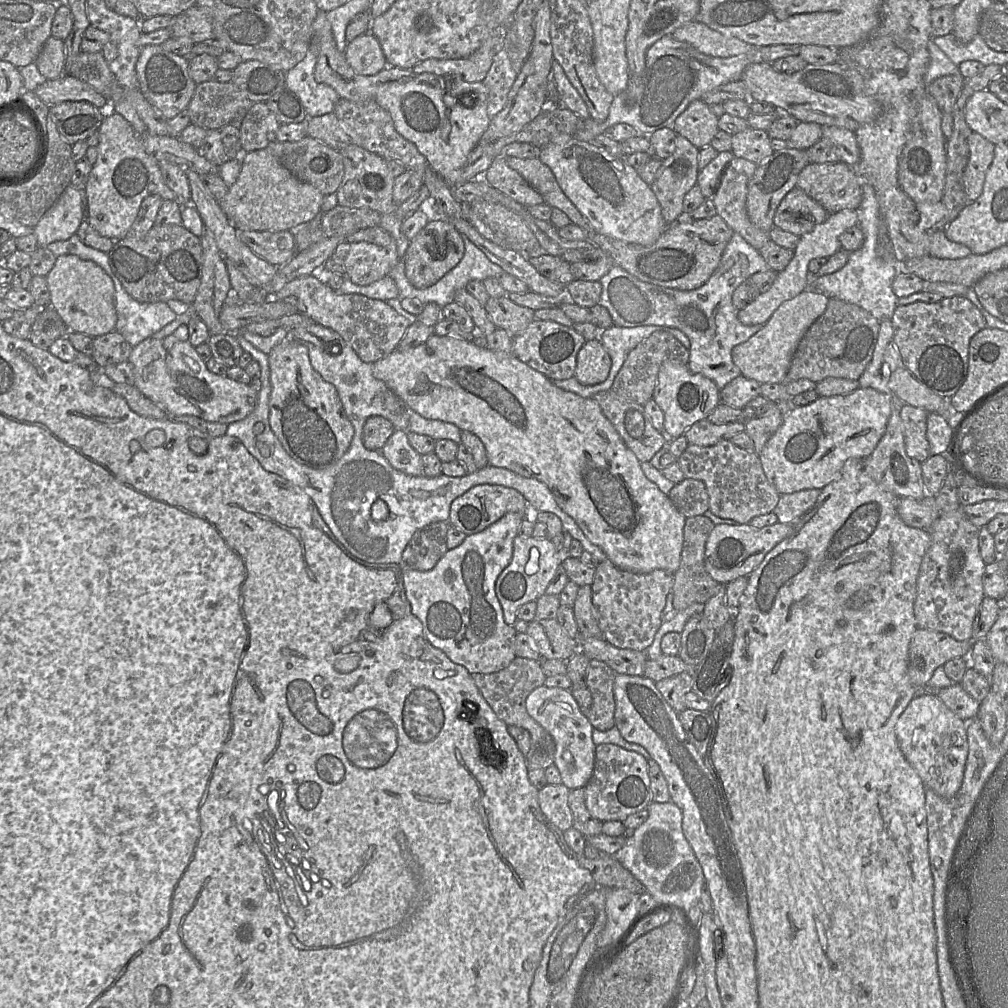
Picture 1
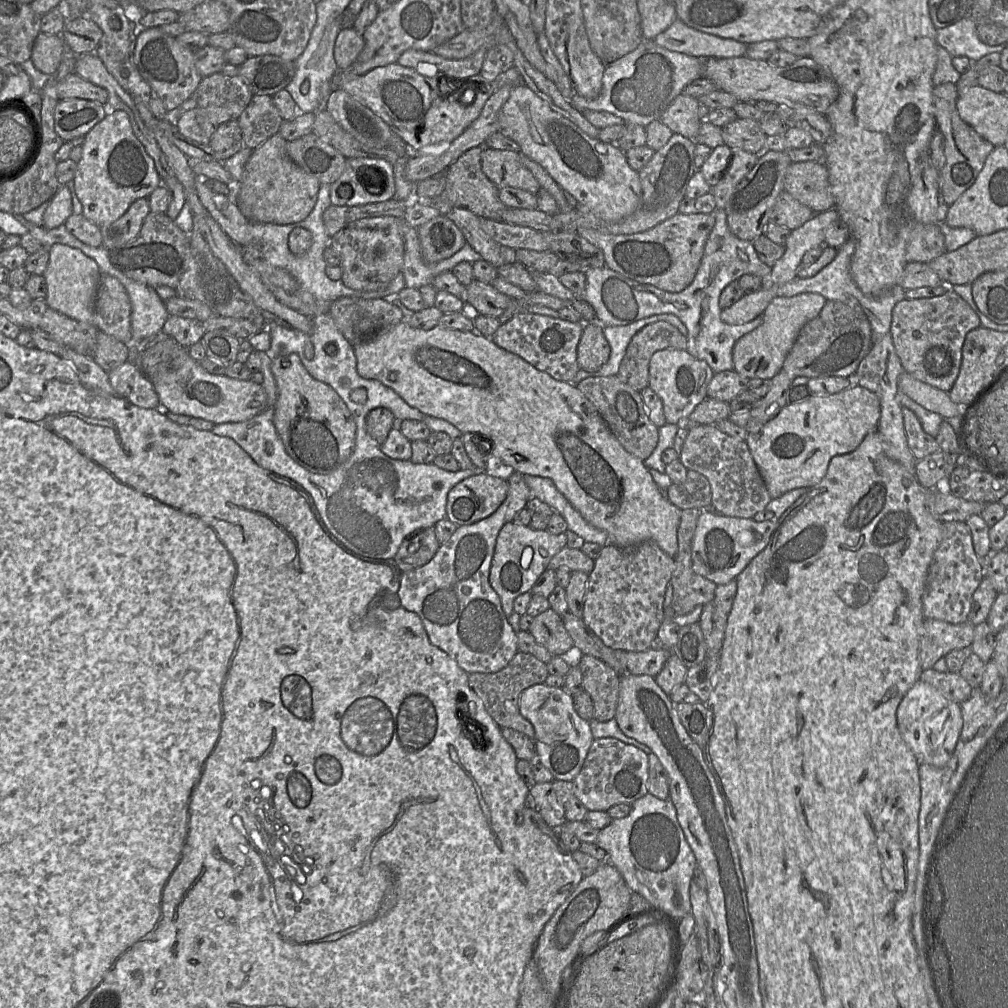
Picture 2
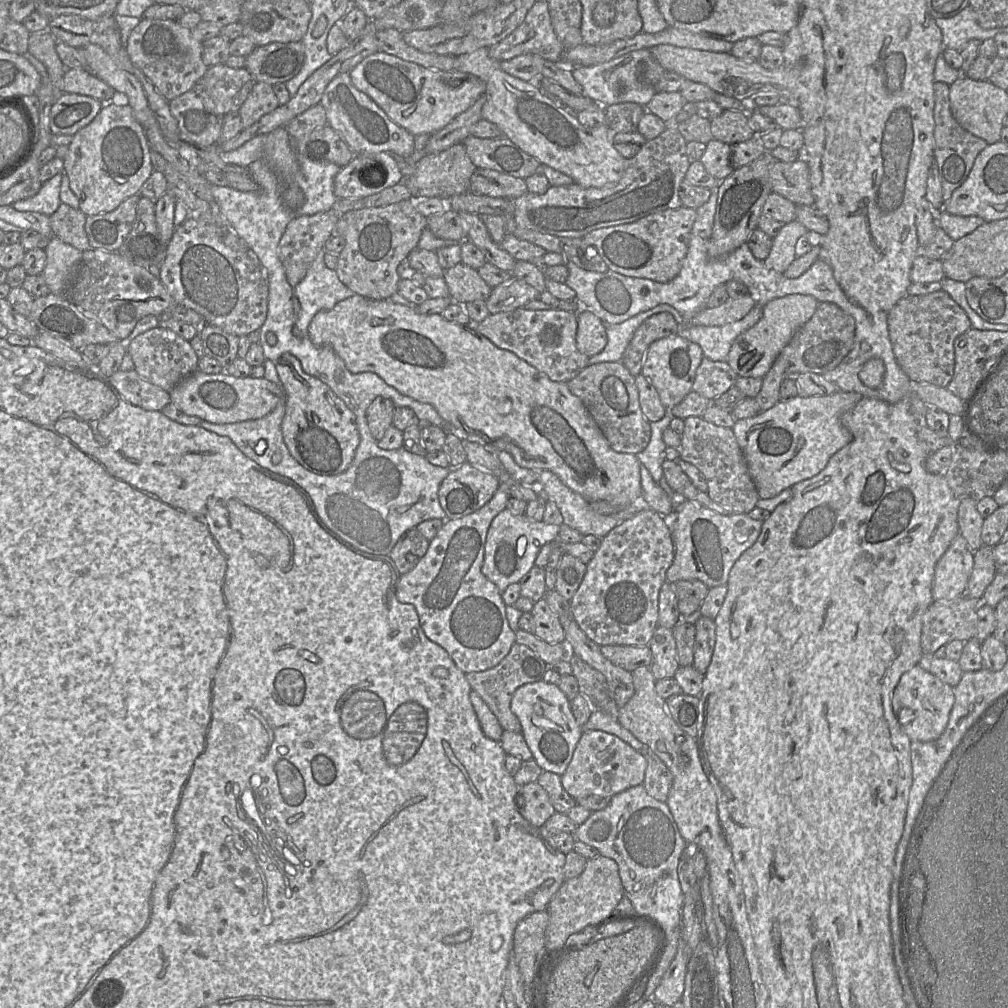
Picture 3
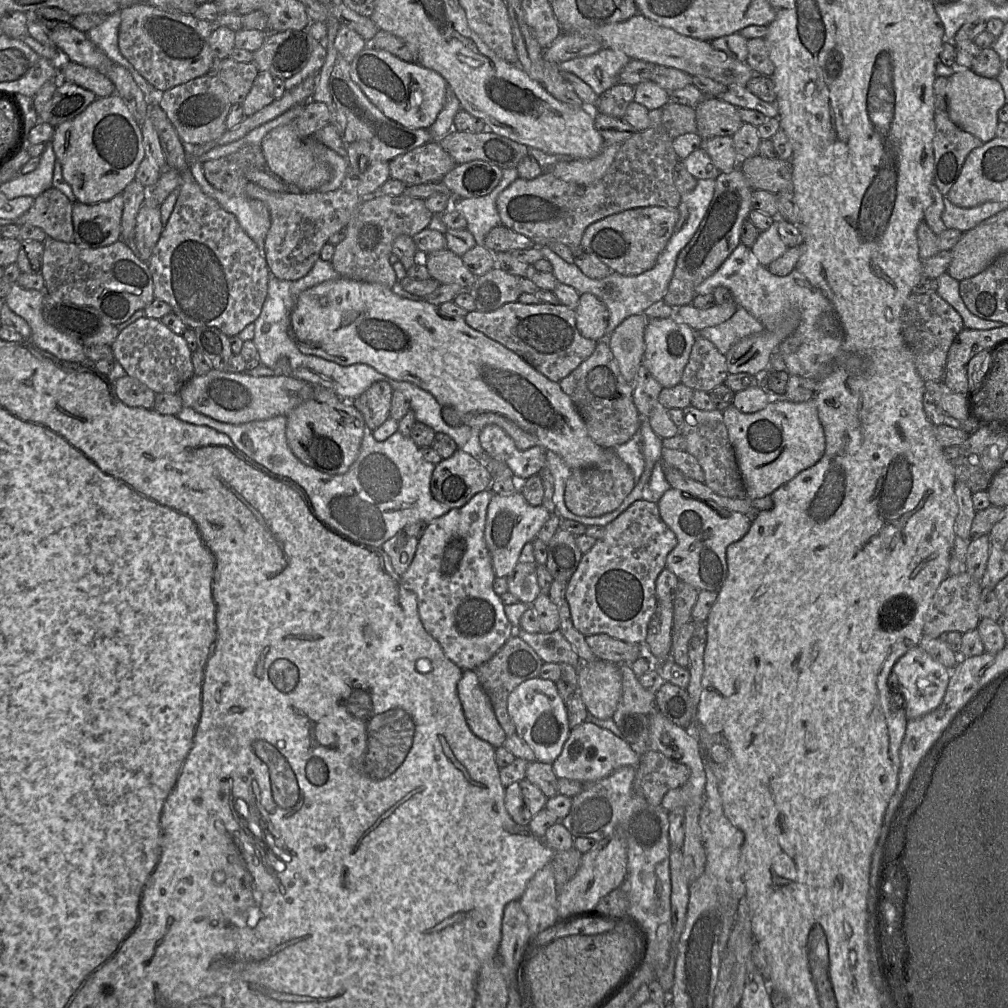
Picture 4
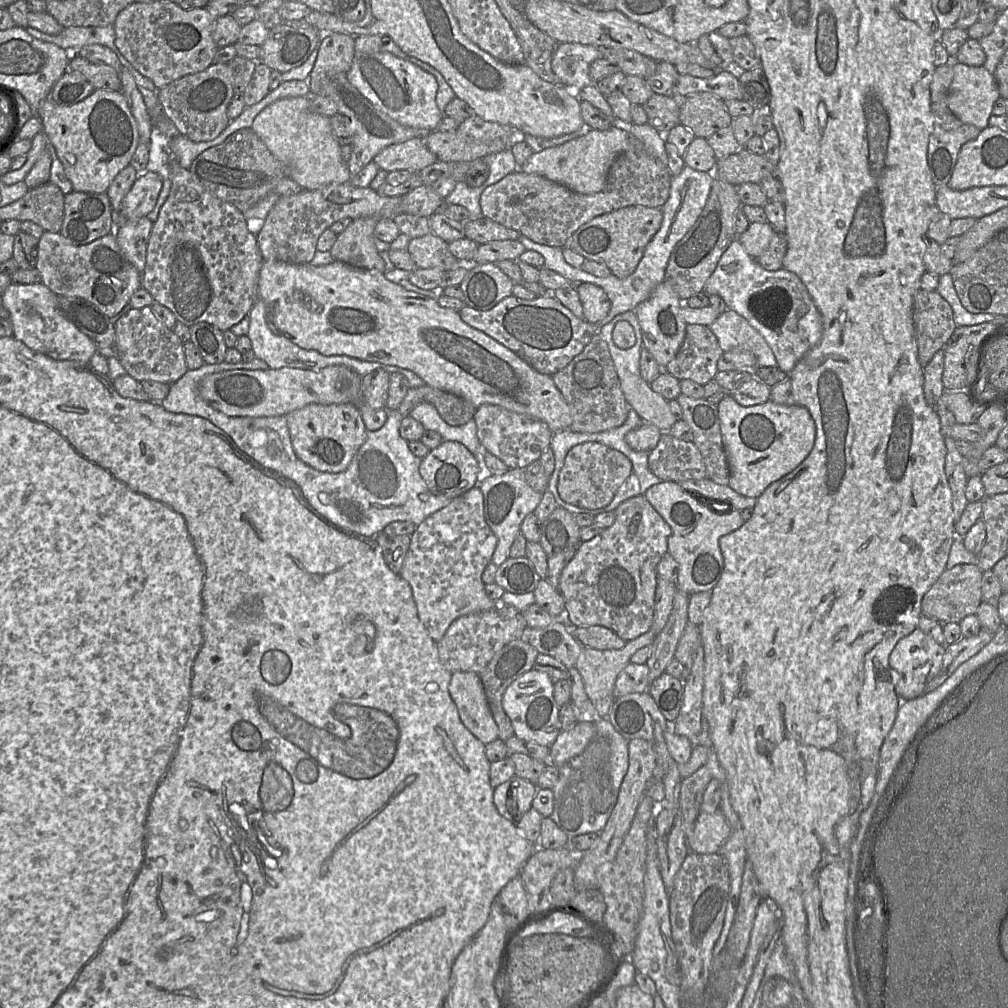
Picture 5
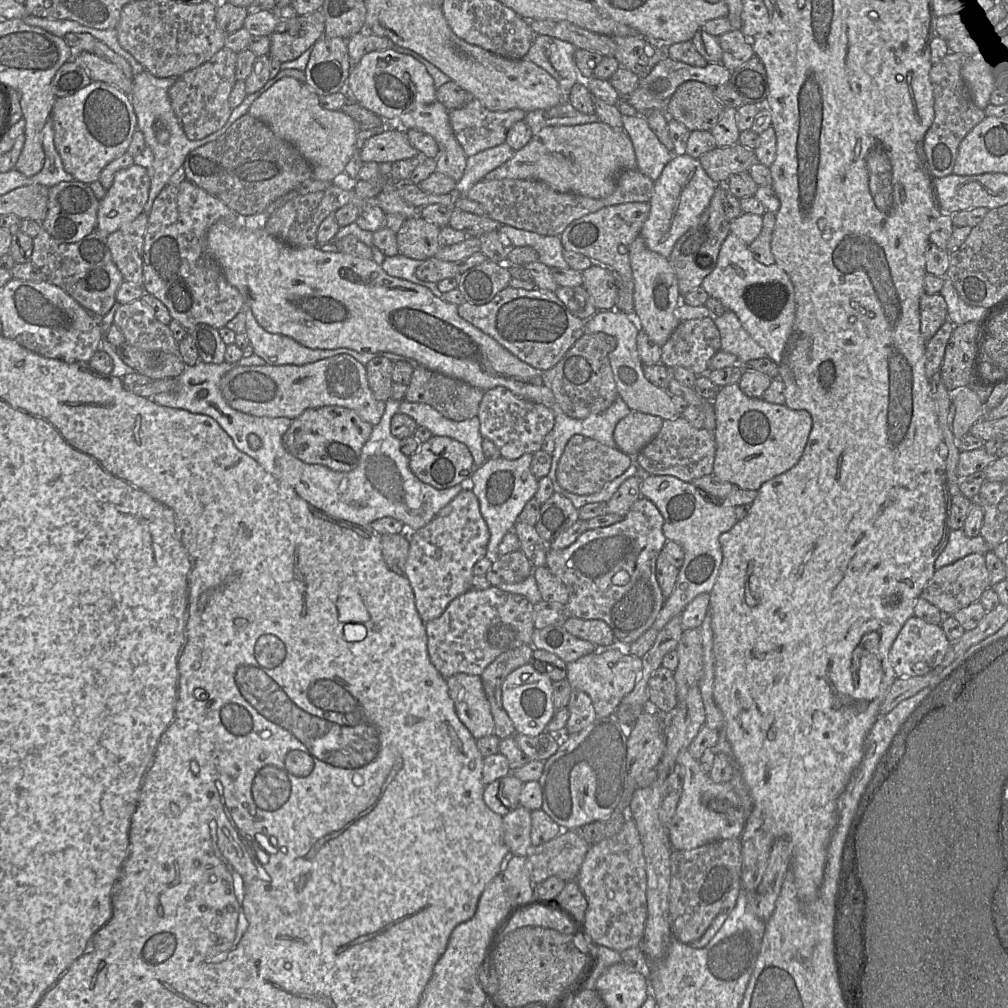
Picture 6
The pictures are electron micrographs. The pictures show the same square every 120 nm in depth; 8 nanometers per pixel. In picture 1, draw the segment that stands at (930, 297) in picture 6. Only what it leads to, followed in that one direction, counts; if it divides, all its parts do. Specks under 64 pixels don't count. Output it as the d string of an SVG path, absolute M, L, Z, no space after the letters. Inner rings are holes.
M953 296L936 303L898 305L891 320L902 365L932 392L950 399L967 377L970 340L987 327L981 312L966 297Z

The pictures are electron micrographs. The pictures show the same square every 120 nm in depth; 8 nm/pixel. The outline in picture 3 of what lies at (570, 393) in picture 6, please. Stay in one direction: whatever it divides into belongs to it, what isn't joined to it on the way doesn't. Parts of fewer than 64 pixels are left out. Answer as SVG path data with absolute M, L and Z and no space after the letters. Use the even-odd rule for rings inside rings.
M622 361L588 365L567 386L583 402L614 451L638 454L647 447L651 439L650 422L642 413L635 377Z

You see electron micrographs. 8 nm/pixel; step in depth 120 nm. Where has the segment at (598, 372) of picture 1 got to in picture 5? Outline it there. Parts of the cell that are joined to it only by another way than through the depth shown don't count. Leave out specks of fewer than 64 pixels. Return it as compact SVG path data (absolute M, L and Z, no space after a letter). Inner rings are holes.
M591 283L576 284L576 289L583 308L583 319L599 326L611 309L611 302L605 291Z

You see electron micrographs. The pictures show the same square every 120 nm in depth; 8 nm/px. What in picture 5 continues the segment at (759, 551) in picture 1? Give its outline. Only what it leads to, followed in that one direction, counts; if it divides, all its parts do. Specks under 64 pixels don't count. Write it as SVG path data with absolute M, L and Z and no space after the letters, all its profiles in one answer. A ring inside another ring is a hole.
M661 481L648 488L643 496L672 529L668 538L667 553L678 563L677 590L688 595L712 591L724 567L719 540L744 524L741 512L733 509L726 513L717 513L714 510L721 509L717 507L719 505L712 505L708 501L701 500L673 481Z

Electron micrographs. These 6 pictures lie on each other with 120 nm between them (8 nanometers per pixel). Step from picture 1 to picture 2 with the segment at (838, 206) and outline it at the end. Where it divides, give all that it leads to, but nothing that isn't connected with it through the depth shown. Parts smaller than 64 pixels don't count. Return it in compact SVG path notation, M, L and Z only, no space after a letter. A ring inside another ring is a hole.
M792 162L785 175L784 191L814 213L835 209L829 170L824 162Z

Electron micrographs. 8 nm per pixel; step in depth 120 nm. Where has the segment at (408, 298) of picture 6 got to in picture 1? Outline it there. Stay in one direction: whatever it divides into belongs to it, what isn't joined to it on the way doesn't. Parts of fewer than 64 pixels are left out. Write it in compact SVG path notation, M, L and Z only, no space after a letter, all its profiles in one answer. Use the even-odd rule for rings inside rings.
M433 334L417 347L404 350L397 348L388 356L373 363L372 374L376 379L383 381L388 389L405 404L407 409L427 419L452 423L461 431L469 431L479 437L485 446L490 465L506 468L523 477L535 478L546 484L558 506L576 522L585 536L601 548L607 558L618 568L636 573L648 573L661 569L670 574L674 574L679 568L684 540L684 525L687 517L677 509L669 496L645 476L640 461L626 446L593 398L583 398L573 392L558 388L552 380L519 360L513 353L493 351L488 347L482 348L475 345L470 338L455 336Z

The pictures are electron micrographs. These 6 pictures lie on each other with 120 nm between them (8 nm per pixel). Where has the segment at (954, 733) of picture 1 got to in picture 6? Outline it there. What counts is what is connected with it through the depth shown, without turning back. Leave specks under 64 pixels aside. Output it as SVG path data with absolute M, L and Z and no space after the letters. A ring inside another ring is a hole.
M913 615L903 624L890 649L895 676L906 678L929 673L943 661L949 645L941 625L928 623Z

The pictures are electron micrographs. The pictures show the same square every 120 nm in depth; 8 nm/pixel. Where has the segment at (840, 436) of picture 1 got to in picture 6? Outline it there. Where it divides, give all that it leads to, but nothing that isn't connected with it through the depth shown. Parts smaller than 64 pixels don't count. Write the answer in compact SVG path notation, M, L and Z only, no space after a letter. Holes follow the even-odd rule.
M739 384L719 388L714 400L716 453L712 474L741 489L758 491L762 484L785 473L799 462L813 426L812 416L805 410L794 410L785 404L773 404L762 398L750 397L741 390Z

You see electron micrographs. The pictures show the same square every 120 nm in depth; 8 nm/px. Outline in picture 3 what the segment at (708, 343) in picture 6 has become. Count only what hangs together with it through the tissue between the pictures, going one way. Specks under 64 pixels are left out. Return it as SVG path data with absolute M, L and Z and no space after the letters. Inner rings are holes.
M704 356L692 389L705 398L715 399L735 386L738 377L727 361L713 361Z

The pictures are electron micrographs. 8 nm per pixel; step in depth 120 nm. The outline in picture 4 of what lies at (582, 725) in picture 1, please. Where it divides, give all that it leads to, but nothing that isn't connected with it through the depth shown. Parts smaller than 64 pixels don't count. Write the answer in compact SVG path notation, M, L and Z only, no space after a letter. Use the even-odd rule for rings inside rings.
M538 676L520 683L507 698L507 712L515 725L516 734L532 748L536 760L552 764L571 731L566 704L558 694L555 682Z

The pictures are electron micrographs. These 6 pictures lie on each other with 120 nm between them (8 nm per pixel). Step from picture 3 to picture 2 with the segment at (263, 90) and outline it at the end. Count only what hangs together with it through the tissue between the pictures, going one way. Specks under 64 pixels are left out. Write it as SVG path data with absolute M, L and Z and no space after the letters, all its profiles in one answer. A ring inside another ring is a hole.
M253 95L237 120L244 147L253 150L277 134L284 121L274 105L272 96L268 95Z

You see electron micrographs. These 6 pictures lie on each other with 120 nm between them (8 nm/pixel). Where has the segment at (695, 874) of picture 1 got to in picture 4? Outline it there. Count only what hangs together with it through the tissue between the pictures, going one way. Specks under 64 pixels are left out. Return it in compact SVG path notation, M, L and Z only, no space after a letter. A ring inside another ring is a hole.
M623 766L605 778L584 784L582 791L572 798L570 812L561 820L561 823L574 838L586 837L599 842L612 836L620 836L624 840L627 849L627 877L625 880L625 891L629 900L627 913L641 923L648 935L648 951L645 963L654 968L658 980L668 964L673 936L669 815L661 806L649 804L641 792L634 790L635 775L635 767Z

